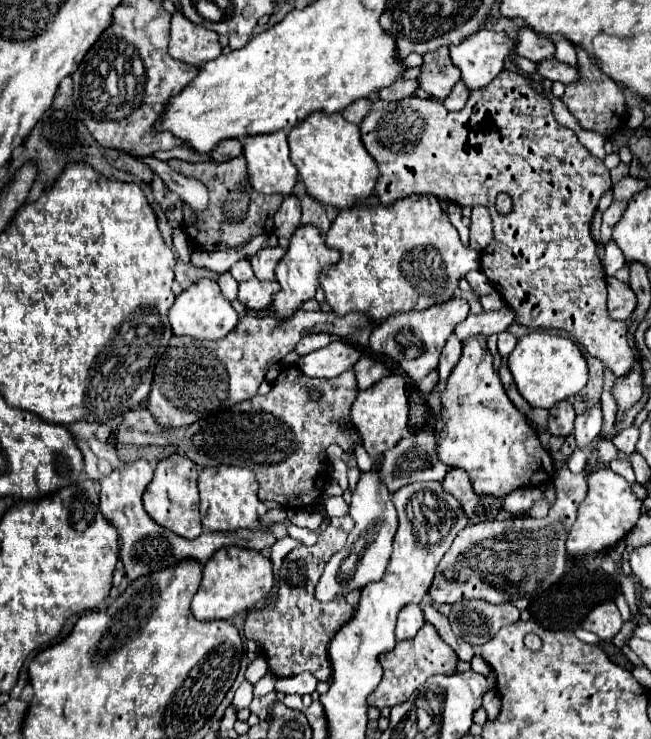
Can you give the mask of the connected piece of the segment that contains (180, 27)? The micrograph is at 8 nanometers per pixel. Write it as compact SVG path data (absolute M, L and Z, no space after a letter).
M182 12L172 14L172 32L170 32L170 56L192 64L192 66L202 66L208 60L214 60L220 56L222 48L218 44L218 34L190 22L184 18Z

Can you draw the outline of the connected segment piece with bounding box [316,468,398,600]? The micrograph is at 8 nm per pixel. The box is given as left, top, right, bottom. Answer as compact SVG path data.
M378 468L360 474L358 486L350 502L350 516L356 522L356 526L348 534L346 546L338 554L334 554L324 568L324 574L316 586L316 598L320 600L332 600L336 594L346 596L354 588L362 588L368 582L380 580L386 572L388 558L392 552L392 538L398 528L398 518L396 508L392 504L392 496L388 488L382 484Z

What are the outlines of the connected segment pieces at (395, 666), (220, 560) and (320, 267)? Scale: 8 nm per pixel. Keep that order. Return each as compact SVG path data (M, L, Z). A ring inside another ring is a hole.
M424 626L412 640L404 640L398 642L394 646L394 650L384 652L380 656L380 664L384 668L384 678L380 682L380 686L368 696L368 706L376 706L376 708L392 708L400 702L406 702L410 698L410 694L422 686L430 676L434 674L454 674L456 672L456 662L458 656L456 652L444 644L444 640L436 634L436 630L432 630L432 626Z
M236 546L218 550L206 562L202 574L204 576L200 582L200 590L192 598L192 614L196 620L202 620L202 622L230 620L238 612L250 610L258 602L262 602L274 586L270 558L266 558L266 554L262 554L262 552L244 550L244 548L236 548Z
M300 226L290 238L290 248L286 256L276 266L276 280L280 284L280 292L276 294L276 298L272 298L272 304L270 304L270 308L276 314L276 322L286 322L288 318L292 318L296 310L302 308L306 300L312 300L320 286L320 274L326 268L334 266L338 260L340 256L336 254L336 250L324 244L324 238L320 238L318 230L312 230L312 226Z

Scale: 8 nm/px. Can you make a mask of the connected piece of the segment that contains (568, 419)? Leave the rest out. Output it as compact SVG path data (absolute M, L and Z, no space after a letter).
M560 402L556 406L552 406L550 410L550 420L548 420L548 430L554 436L568 436L574 430L574 408L570 402Z

